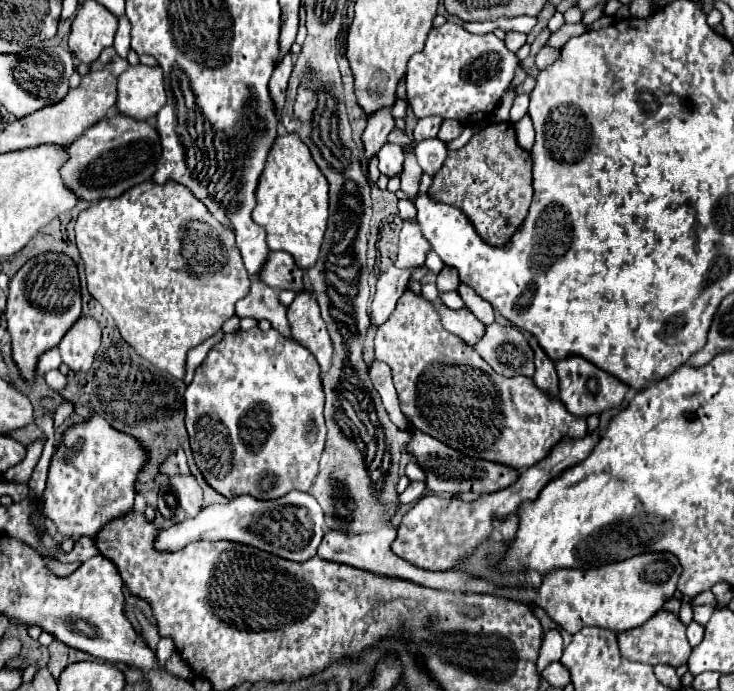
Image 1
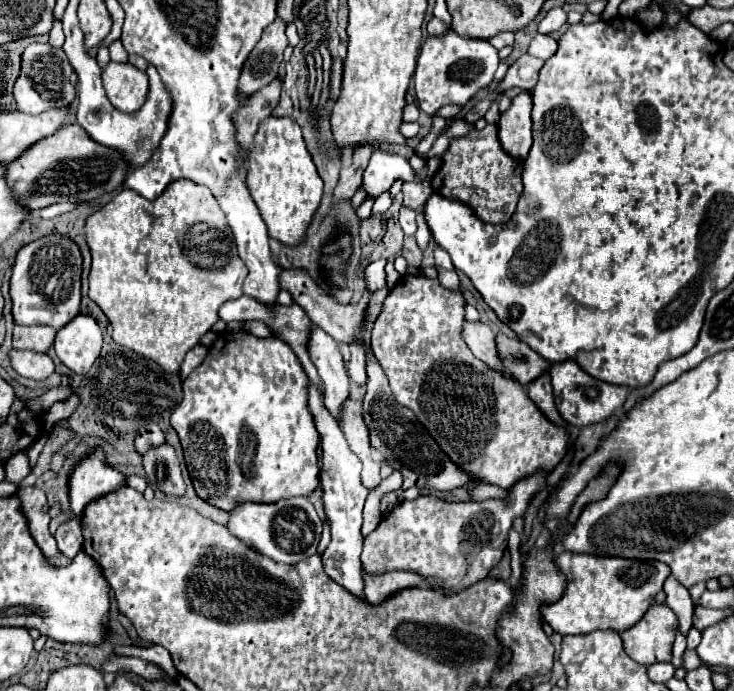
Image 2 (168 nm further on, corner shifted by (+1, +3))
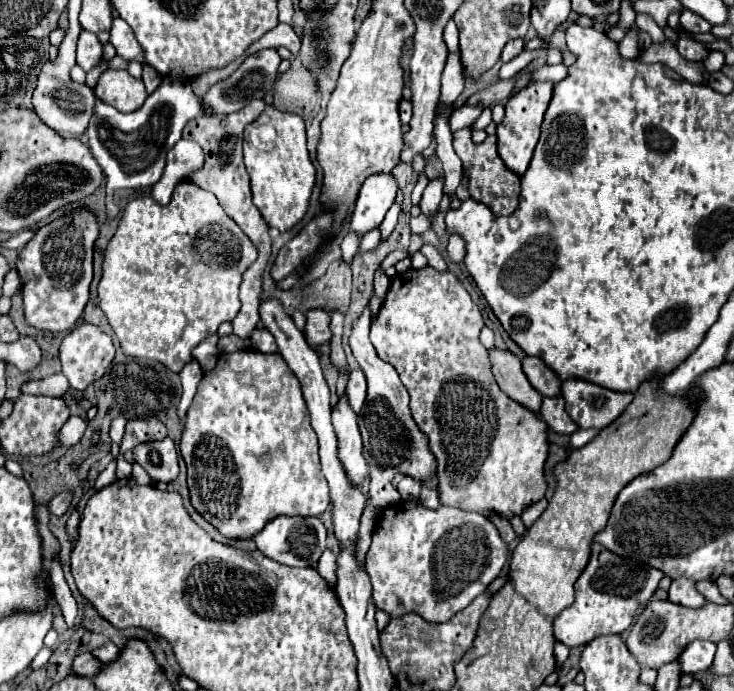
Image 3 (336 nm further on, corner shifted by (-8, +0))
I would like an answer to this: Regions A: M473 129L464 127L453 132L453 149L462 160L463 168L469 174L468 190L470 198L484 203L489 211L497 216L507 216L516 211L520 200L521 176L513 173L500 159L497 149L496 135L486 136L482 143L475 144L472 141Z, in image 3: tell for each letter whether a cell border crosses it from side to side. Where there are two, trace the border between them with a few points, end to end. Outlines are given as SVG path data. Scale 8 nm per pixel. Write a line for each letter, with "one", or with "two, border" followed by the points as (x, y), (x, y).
A: one

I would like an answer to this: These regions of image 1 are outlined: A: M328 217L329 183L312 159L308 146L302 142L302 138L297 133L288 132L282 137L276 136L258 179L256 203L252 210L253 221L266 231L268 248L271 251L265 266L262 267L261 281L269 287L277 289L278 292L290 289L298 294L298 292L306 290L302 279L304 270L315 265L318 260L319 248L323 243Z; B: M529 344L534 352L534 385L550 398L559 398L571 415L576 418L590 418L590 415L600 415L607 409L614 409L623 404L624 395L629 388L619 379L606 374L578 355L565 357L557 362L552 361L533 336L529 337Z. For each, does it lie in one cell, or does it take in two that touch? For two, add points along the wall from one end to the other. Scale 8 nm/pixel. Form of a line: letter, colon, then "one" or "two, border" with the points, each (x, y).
A: two, border (271, 252), (273, 250), (283, 250), (303, 270)
B: two, border (555, 362), (554, 367), (558, 379), (558, 397)

